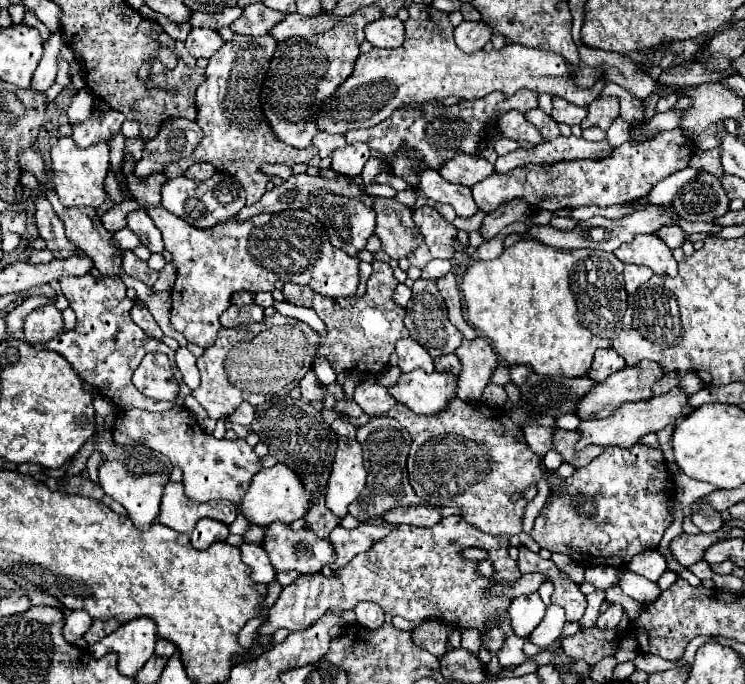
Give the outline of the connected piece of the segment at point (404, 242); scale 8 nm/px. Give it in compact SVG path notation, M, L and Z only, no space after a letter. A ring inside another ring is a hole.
M373 196L373 210L377 214L377 226L375 226L375 236L381 240L381 248L395 260L407 258L409 252L413 252L413 248L417 248L417 230L413 228L413 212L397 202L395 198L381 198L381 196Z

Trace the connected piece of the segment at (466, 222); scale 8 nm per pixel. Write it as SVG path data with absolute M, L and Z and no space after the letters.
M478 210L478 212L470 218L462 218L457 216L453 221L453 225L458 230L463 230L467 233L470 233L472 231L479 230L481 223L486 216L487 214L481 210Z

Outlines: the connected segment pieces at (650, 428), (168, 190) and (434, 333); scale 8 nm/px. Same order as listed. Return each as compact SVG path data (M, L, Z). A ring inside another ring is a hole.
M673 388L671 392L651 398L651 400L641 400L641 402L625 402L621 404L621 408L617 408L609 418L603 420L589 420L589 422L581 422L577 432L581 434L577 448L585 448L589 444L597 444L597 446L619 446L619 448L631 448L633 444L637 444L641 440L641 436L649 434L649 432L659 432L661 428L669 426L669 424L679 424L687 414L691 414L693 408L689 408L687 402L687 394L681 392L679 388Z
M215 172L215 176L211 176L209 180L203 180L203 182L195 182L195 180L181 176L181 178L167 180L163 184L163 202L161 204L167 212L173 212L175 216L183 218L187 224L191 224L195 228L213 228L213 226L237 216L237 212L245 206L245 190L237 182L237 178L233 178L225 172Z
M415 280L413 284L413 296L407 304L407 316L405 316L405 326L411 332L411 338L417 340L423 348L427 348L427 352L431 356L443 356L443 354L451 354L459 348L463 334L449 322L447 318L447 308L445 302L437 290L437 284L433 280Z

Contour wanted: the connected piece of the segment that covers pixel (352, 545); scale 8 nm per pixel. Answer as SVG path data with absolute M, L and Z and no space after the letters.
M381 522L379 526L375 524L359 524L355 530L345 530L343 526L337 526L331 534L329 540L333 542L335 550L337 550L337 560L331 566L331 570L339 570L345 564L349 564L357 554L367 552L377 540L385 538L389 532L393 532L397 526L389 524L389 522Z

